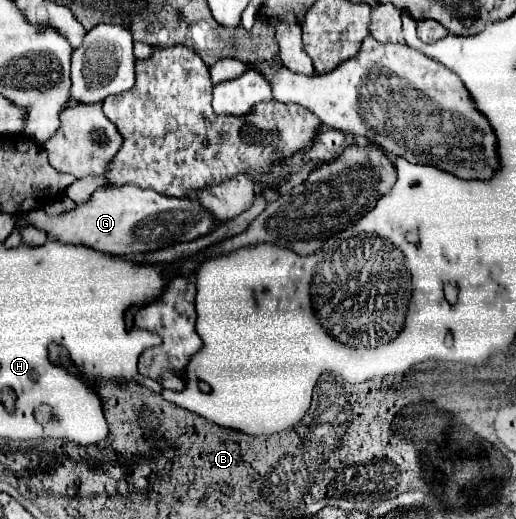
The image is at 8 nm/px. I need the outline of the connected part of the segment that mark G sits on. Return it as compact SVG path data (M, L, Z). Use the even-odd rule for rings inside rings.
M136 186L96 190L92 198L58 216L48 216L42 208L30 210L28 218L34 228L48 234L48 238L62 244L86 246L110 256L130 256L164 248L176 242L188 242L204 236L214 228L214 218L208 212L198 214L200 204L190 198L168 198L154 190L140 190Z

